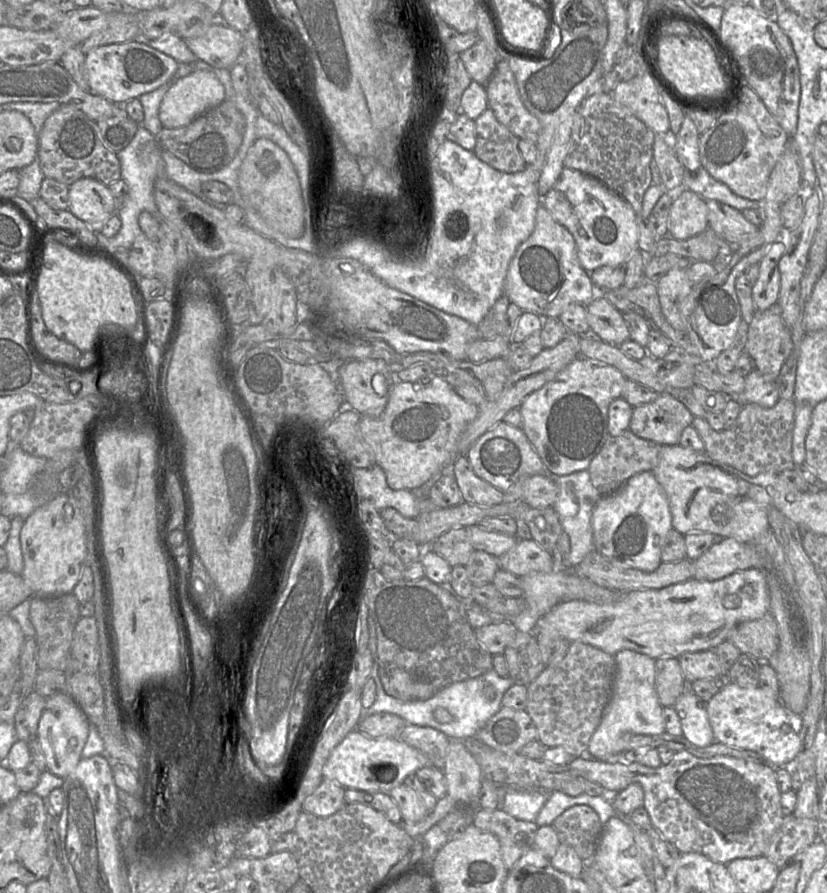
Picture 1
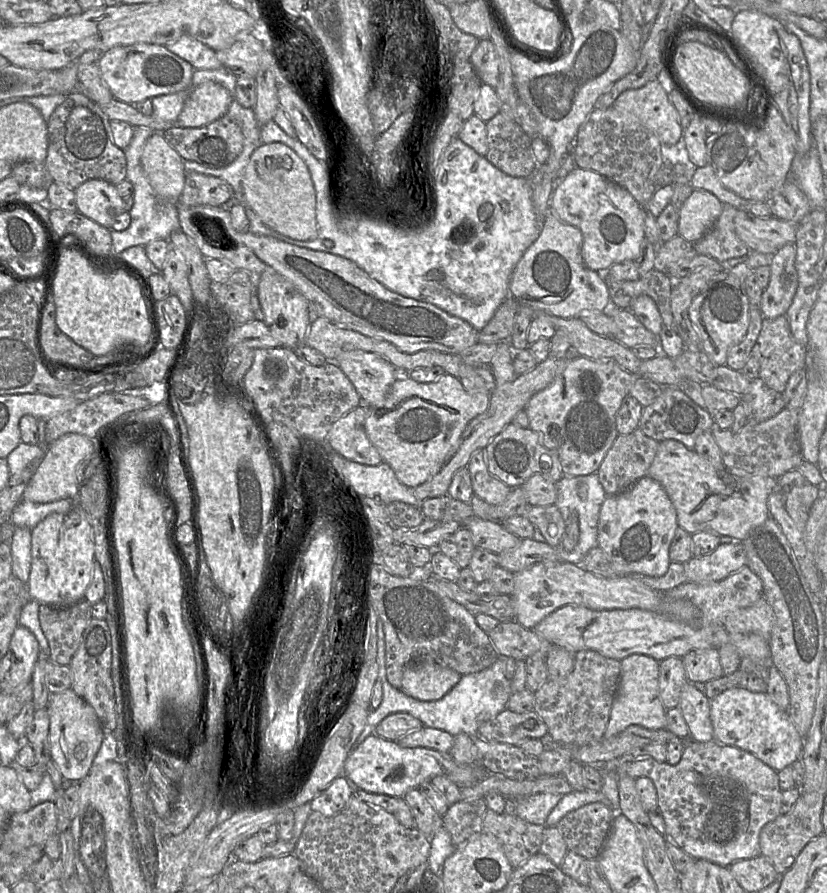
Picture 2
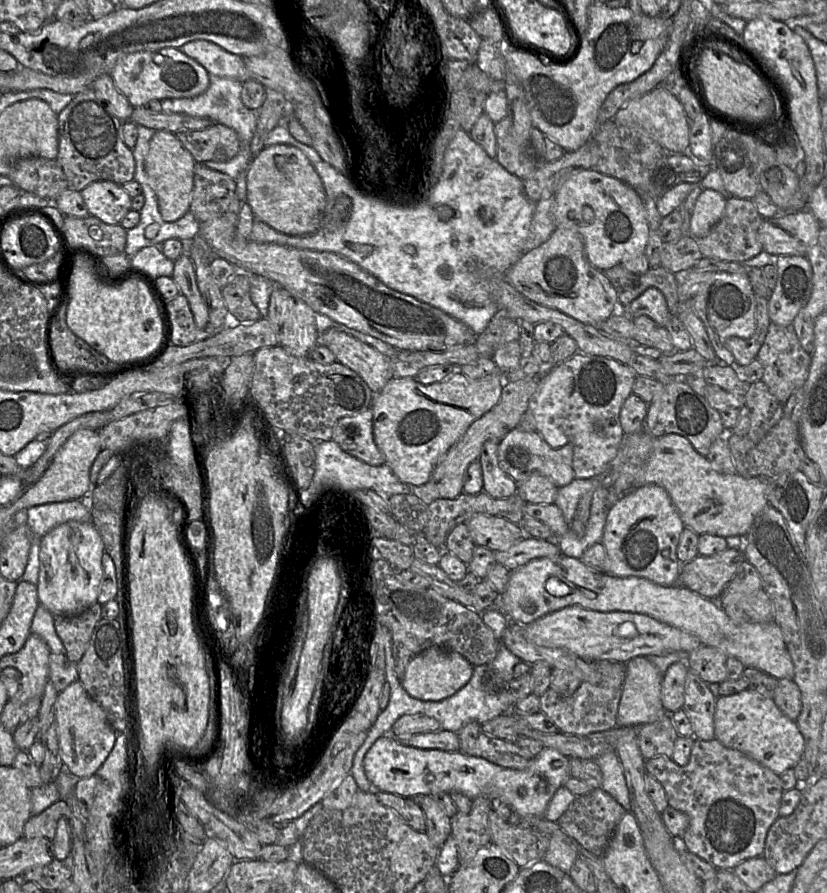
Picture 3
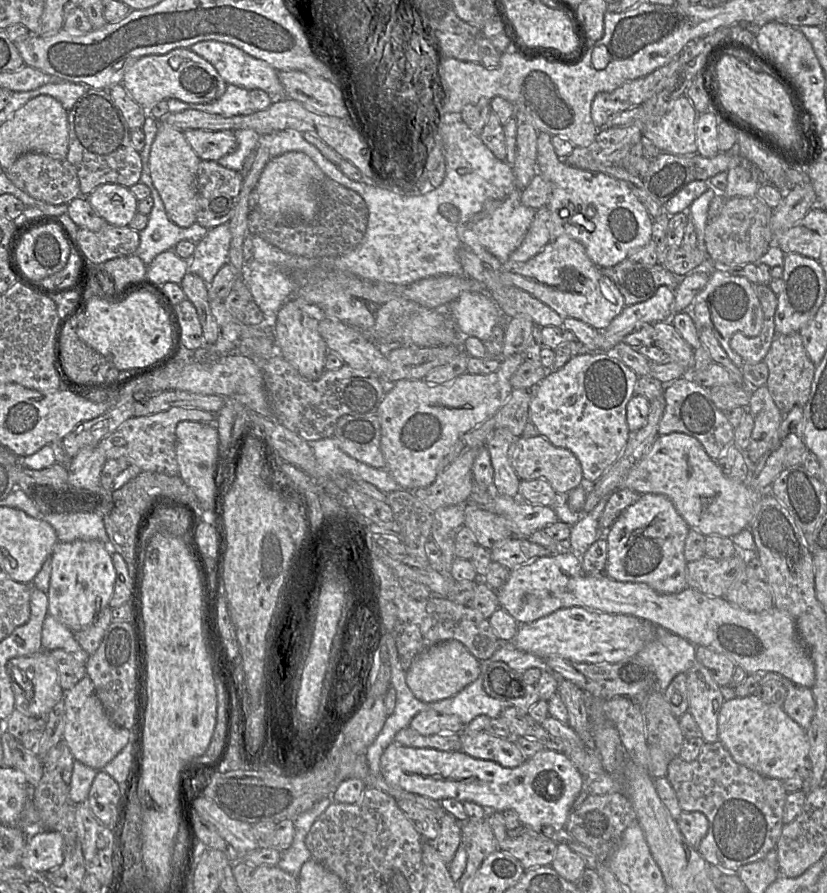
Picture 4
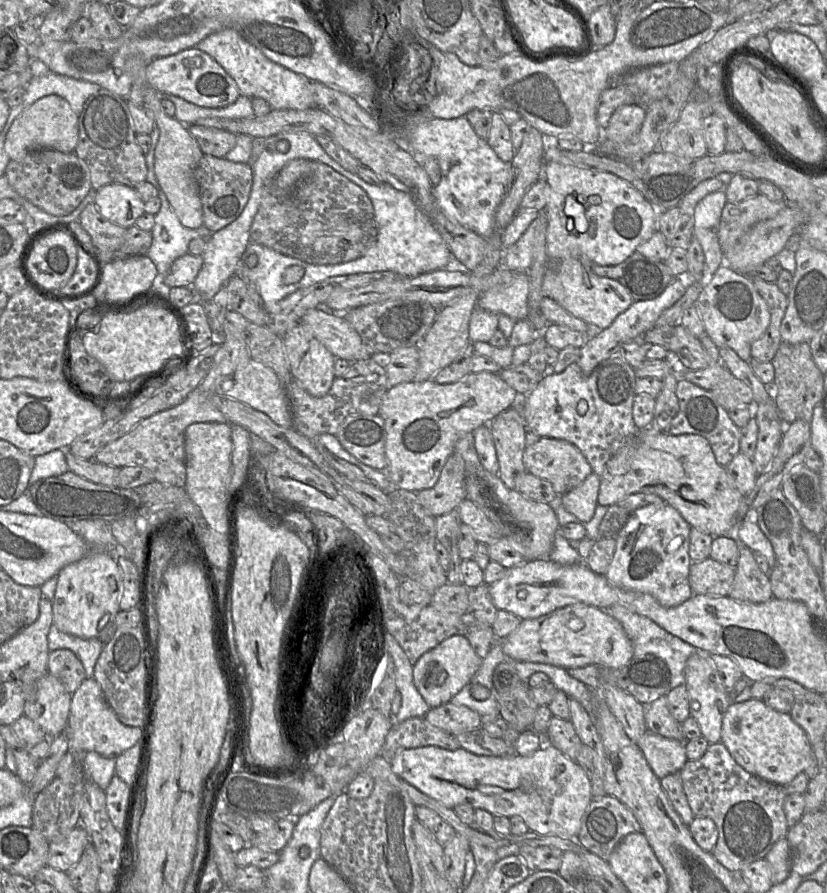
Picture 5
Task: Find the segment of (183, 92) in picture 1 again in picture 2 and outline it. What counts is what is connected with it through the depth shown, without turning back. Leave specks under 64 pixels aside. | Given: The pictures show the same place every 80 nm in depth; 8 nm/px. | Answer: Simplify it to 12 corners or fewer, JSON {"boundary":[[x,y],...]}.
{"boundary":[[221,85],[191,87],[176,124],[202,127],[225,115]]}

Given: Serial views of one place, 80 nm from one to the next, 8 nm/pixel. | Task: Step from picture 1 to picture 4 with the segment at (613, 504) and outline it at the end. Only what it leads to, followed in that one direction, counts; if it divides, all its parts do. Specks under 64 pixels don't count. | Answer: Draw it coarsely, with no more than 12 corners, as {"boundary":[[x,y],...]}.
{"boundary":[[641,494],[605,533],[604,573],[657,592],[687,588],[689,526]]}

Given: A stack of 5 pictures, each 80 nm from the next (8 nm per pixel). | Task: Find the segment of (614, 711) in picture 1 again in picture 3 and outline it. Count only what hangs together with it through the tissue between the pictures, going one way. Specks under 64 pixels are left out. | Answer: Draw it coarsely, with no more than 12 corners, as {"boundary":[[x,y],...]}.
{"boundary":[[646,656],[625,668],[617,727],[667,713],[662,674]]}

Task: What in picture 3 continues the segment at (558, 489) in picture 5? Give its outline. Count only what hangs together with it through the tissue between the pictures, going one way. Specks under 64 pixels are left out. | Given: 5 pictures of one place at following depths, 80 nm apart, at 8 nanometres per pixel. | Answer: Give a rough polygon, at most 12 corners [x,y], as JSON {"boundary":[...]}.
{"boundary":[[517,427],[499,440],[500,468],[517,484],[575,479],[573,446],[554,449]]}

